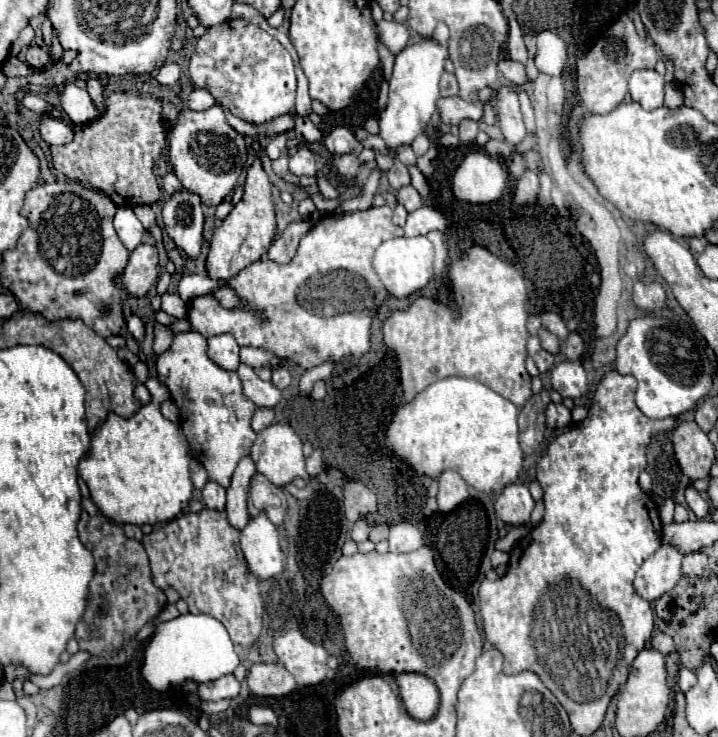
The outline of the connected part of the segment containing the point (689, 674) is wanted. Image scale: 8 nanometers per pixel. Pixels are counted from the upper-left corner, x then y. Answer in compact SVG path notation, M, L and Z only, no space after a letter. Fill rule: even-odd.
M680 668L680 676L678 676L678 686L680 686L680 690L682 692L686 692L686 690L690 690L692 686L696 684L696 674L692 672L692 670L688 670L688 668Z

